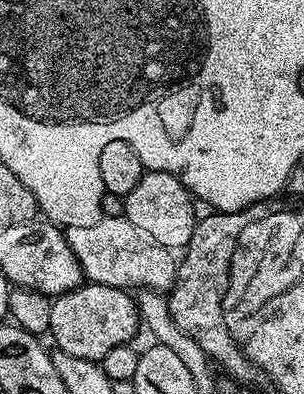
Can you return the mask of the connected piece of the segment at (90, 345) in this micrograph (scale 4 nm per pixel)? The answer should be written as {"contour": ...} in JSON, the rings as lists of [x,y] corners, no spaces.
{"contour":[[[84,283],[51,303],[49,337],[55,340],[54,348],[77,355],[77,359],[102,362],[109,351],[128,344],[138,329],[141,320],[136,298],[126,289]]]}

